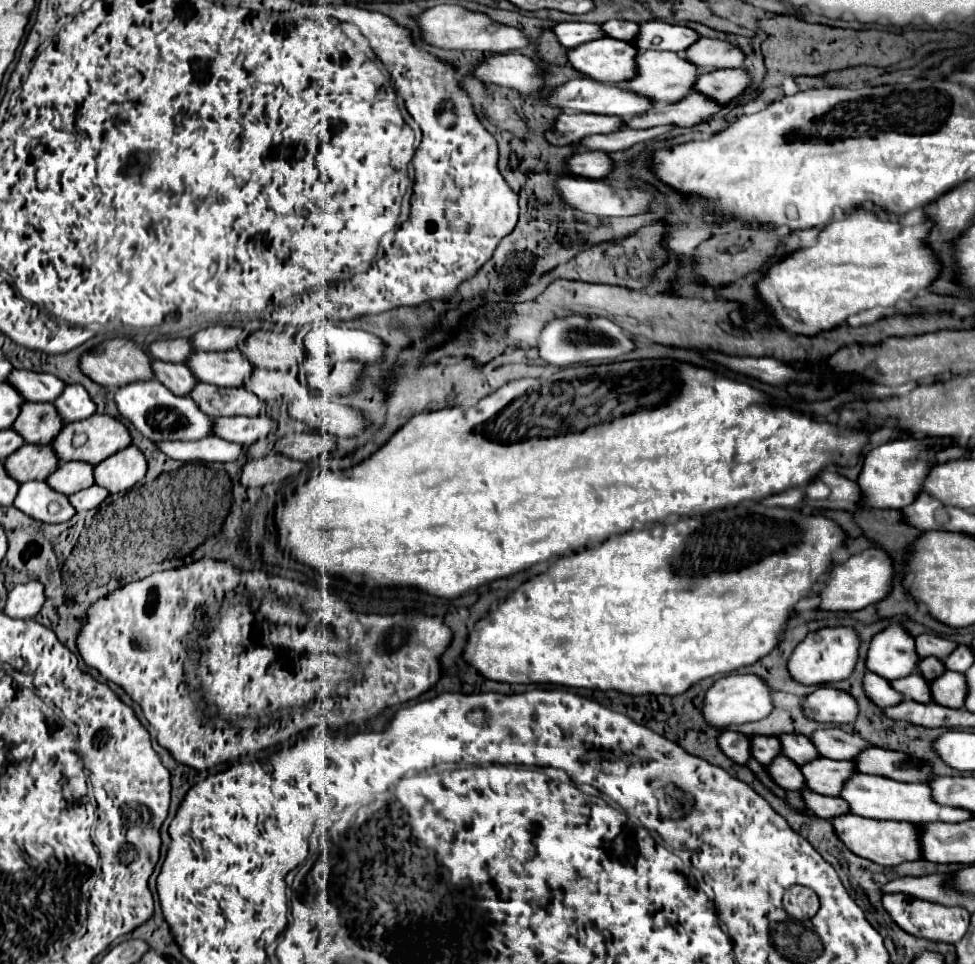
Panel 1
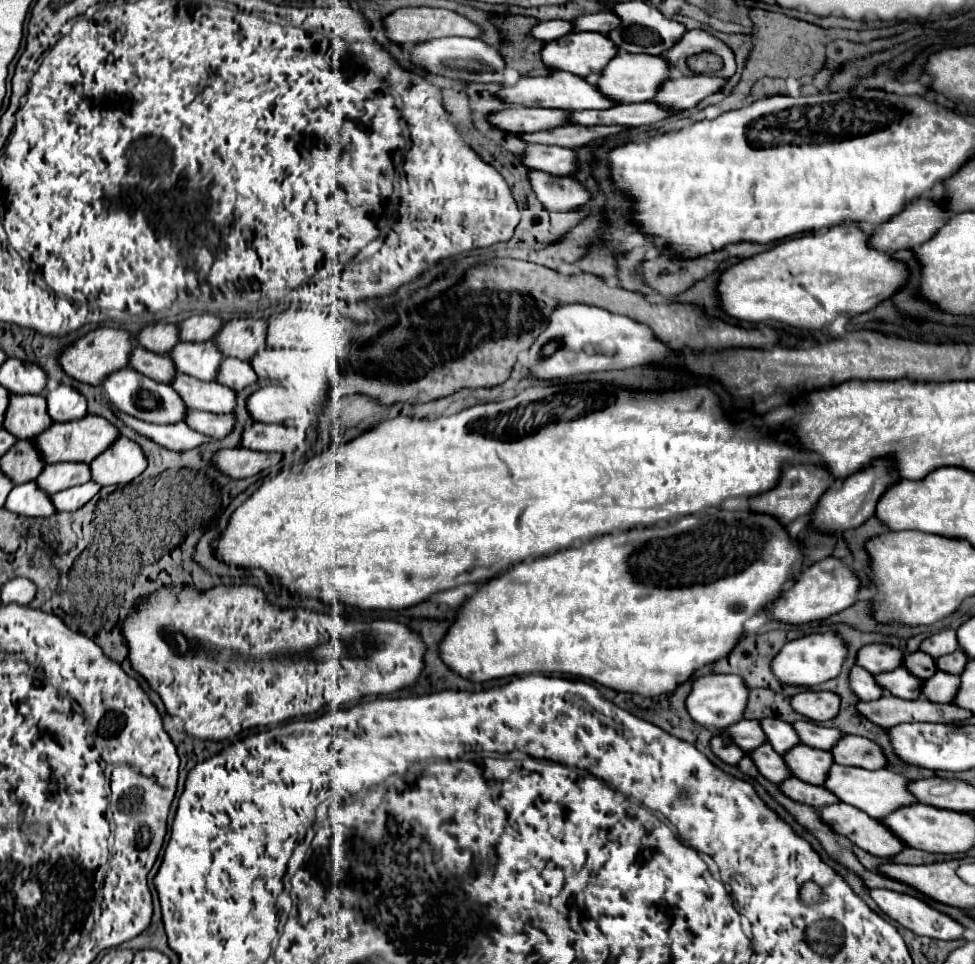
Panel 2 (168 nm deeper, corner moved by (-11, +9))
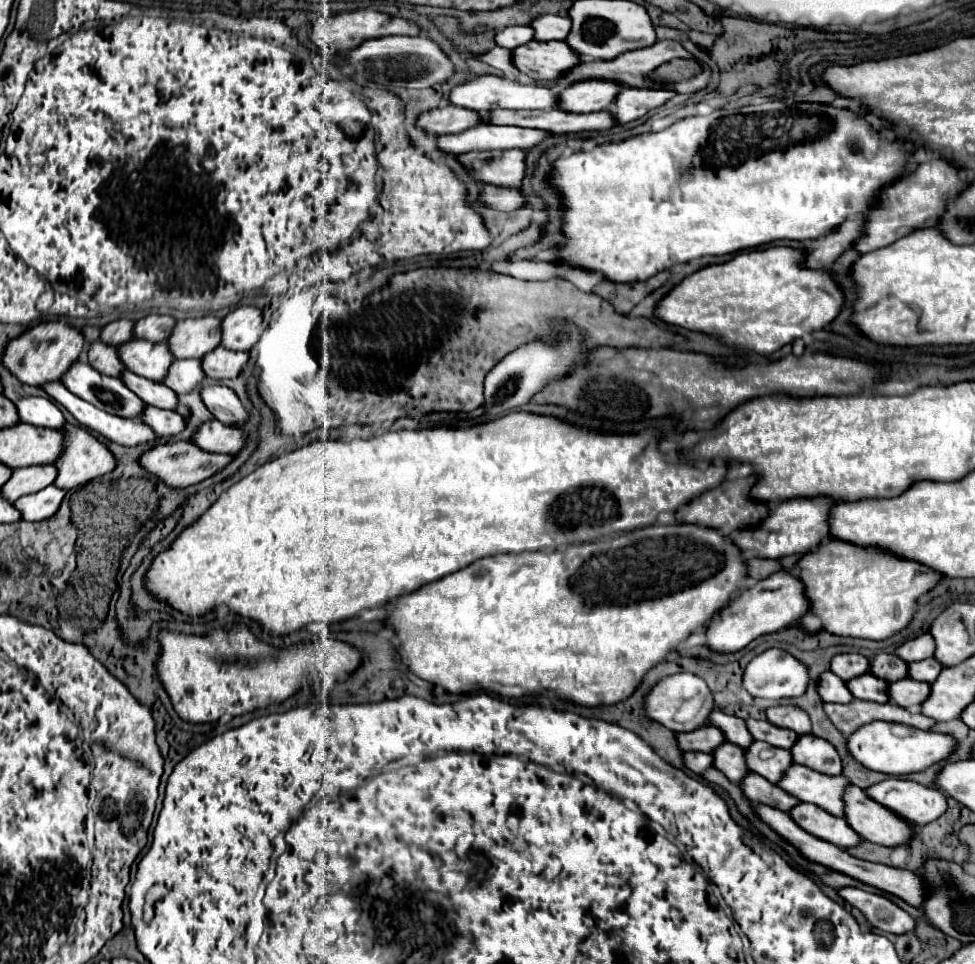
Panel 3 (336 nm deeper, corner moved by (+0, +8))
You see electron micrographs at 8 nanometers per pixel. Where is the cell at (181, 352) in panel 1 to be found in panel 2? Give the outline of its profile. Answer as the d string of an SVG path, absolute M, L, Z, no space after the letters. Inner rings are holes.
M154 324L154 326L146 326L138 336L136 336L138 344L144 346L150 352L156 354L168 354L170 348L178 344L178 326L176 324Z

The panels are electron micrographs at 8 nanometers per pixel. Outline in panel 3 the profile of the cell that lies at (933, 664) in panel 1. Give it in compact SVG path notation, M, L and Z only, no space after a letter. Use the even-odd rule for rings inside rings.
M879 653L871 661L871 675L893 683L893 681L907 677L907 663L901 661L897 655Z

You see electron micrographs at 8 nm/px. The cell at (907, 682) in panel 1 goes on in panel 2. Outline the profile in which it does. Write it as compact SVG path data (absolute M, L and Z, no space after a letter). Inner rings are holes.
M900 666L892 672L882 672L876 676L878 684L884 686L890 694L906 700L922 698L922 684L924 680L918 680L918 676L912 676L912 672L906 670L906 666Z

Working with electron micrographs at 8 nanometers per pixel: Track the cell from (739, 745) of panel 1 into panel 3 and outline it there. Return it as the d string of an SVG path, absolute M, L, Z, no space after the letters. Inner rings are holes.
M687 751L683 755L683 763L689 771L701 775L705 769L713 765L713 755L711 753L697 753L697 751Z

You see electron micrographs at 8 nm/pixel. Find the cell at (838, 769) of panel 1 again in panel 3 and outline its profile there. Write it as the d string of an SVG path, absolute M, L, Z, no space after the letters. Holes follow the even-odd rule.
M753 741L747 751L747 769L759 773L771 783L777 783L787 767L793 763L791 753L787 749L775 749L763 741Z

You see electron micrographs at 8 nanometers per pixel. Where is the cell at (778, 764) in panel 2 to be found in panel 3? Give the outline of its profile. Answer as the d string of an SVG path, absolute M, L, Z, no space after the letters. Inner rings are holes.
M723 743L719 745L719 749L711 751L711 755L715 755L715 769L721 771L731 783L739 783L745 773L749 771L745 765L745 751L737 745L729 745Z

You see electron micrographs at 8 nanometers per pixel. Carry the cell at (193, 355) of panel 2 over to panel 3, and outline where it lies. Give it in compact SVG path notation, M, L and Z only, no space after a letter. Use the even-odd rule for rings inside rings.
M131 339L117 347L119 359L127 365L127 371L147 377L151 381L163 381L173 355L165 343L151 343L143 339Z

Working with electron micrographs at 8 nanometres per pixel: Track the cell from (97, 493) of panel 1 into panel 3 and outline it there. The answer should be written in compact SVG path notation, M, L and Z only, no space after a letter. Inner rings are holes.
M49 485L47 489L19 497L13 505L15 505L15 509L19 509L23 521L43 521L43 519L49 519L51 515L55 515L65 493L67 493L65 489Z

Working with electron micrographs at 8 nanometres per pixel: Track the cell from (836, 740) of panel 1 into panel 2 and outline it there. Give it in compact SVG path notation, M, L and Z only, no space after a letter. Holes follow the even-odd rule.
M808 720L796 722L794 728L800 734L802 744L812 746L812 748L820 748L820 750L830 750L838 740L842 740L842 736L846 736L844 732L838 732L838 728L820 726L820 724L814 724Z

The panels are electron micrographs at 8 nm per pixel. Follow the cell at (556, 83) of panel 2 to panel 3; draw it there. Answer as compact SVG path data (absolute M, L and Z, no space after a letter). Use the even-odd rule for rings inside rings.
M481 75L481 77L469 79L465 83L451 87L449 101L463 109L487 113L493 109L549 109L549 107L555 107L557 95L551 89L541 89L535 85L521 85L517 81L509 81L495 75Z

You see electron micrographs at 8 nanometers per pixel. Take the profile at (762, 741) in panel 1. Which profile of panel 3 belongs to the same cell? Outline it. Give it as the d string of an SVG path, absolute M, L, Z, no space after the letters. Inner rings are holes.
M701 725L699 729L689 731L689 733L675 733L675 737L679 741L679 749L683 751L711 753L715 747L725 743L723 733L713 725Z

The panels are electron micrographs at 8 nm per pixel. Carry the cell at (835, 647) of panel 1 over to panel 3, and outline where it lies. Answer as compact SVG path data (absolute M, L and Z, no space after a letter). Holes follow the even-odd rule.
M781 649L757 655L743 673L743 687L761 699L793 699L807 689L807 667Z

